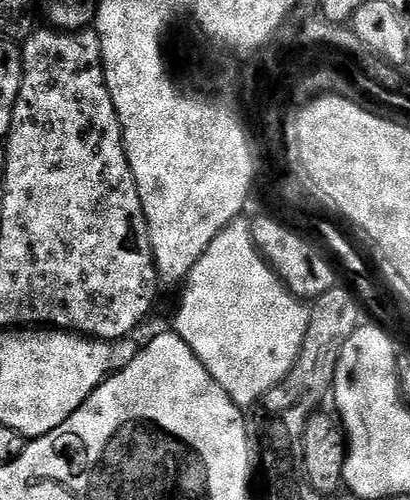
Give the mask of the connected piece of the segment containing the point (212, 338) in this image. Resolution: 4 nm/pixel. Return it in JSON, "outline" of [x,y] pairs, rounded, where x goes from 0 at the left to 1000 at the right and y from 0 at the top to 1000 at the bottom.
{"outline":[[[580,436],[568,446],[554,450],[549,458],[529,470],[524,484],[515,484],[515,492],[505,492],[505,500],[495,508],[495,516],[485,516],[485,524],[466,540],[461,558],[449,570],[451,586],[441,592],[441,618],[432,624],[432,650],[427,662],[432,670],[446,676],[446,684],[456,684],[456,692],[466,692],[466,700],[485,716],[485,724],[495,724],[500,738],[515,748],[515,756],[529,760],[529,768],[559,790],[578,814],[598,820],[610,812],[624,810],[639,792],[649,792],[659,780],[688,760],[702,744],[715,738],[724,712],[734,704],[734,694],[744,682],[749,668],[749,652],[754,650],[754,624],[746,610],[737,602],[717,596],[705,578],[676,558],[668,542],[659,536],[644,512],[627,502],[627,486],[617,480],[617,458],[605,446],[595,448],[595,438]]]}

